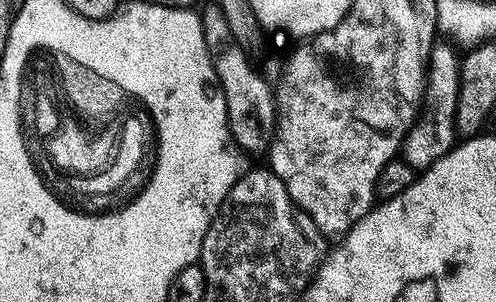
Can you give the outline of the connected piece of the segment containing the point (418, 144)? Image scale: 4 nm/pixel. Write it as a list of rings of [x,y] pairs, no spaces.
[[[433,44],[432,53],[428,57],[428,75],[424,83],[424,100],[416,122],[410,127],[402,146],[402,160],[413,169],[423,171],[429,169],[442,155],[452,150],[457,144],[456,108],[458,107],[458,91],[460,90],[461,58],[450,49],[449,44]]]

